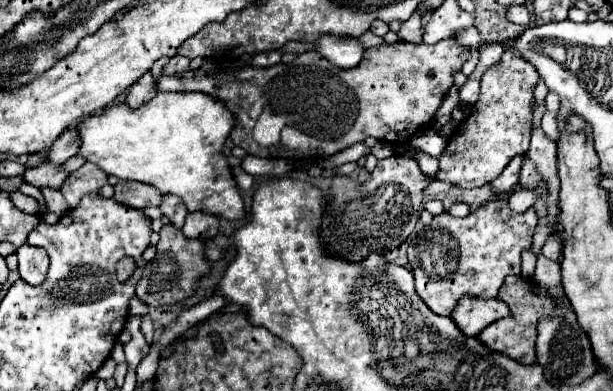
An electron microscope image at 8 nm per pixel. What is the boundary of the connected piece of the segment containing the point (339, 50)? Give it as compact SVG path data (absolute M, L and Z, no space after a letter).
M324 35L318 41L318 53L342 69L352 69L360 63L364 47L358 39L334 39L332 35Z

